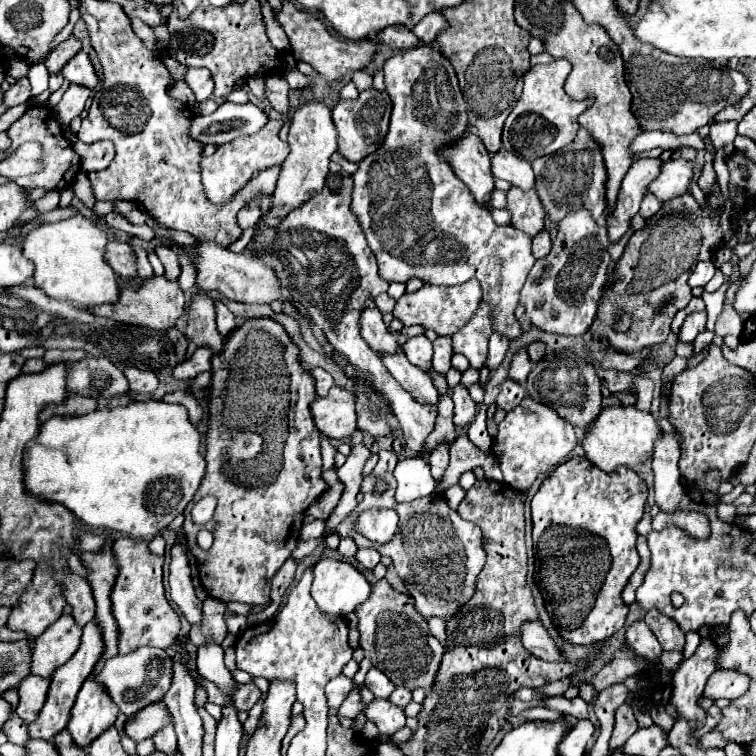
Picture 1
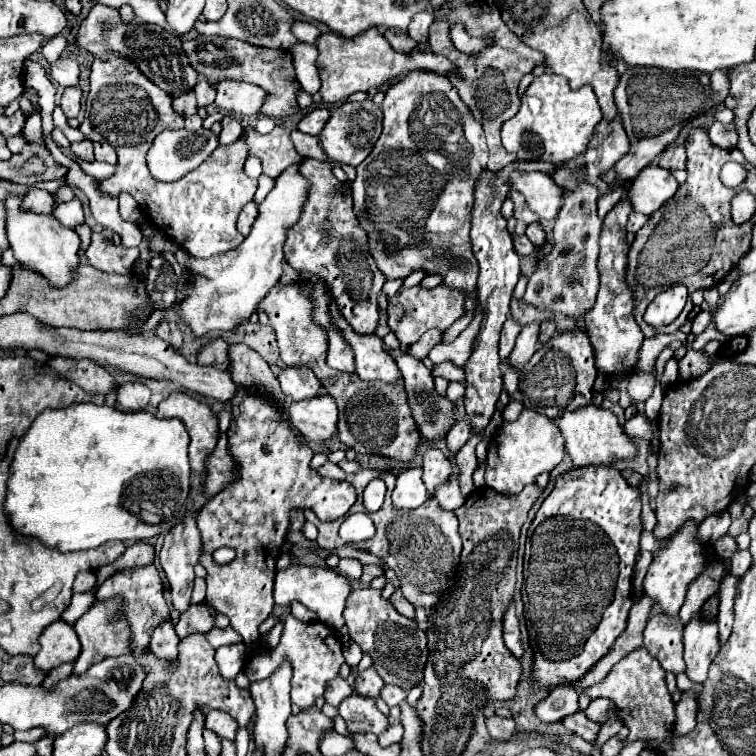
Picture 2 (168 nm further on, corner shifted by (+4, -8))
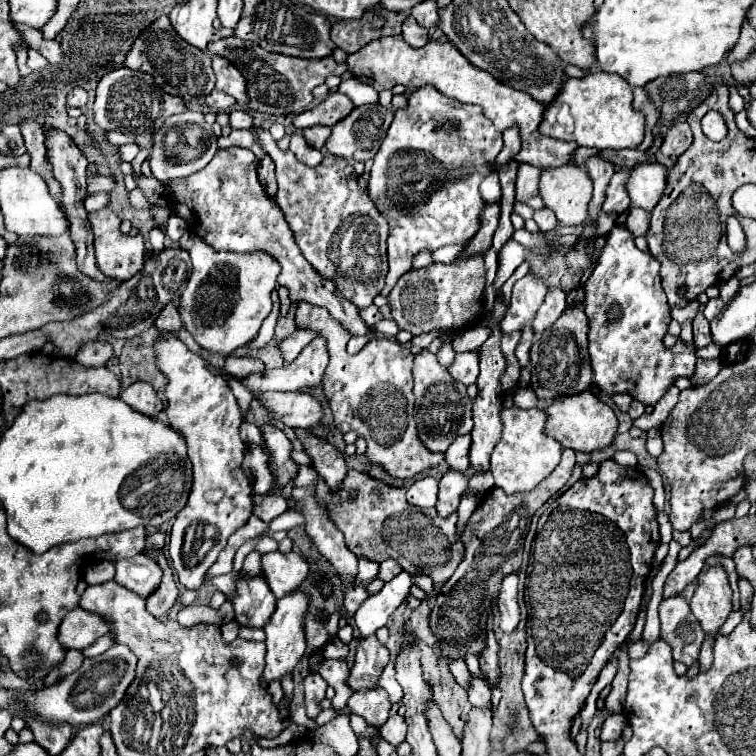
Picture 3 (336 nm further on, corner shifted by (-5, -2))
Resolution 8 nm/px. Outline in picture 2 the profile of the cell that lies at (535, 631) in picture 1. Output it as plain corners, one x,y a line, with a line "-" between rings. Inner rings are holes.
514,606
508,608
508,612
504,614
504,644
508,644
508,650
516,658
522,658
524,648
522,648
522,640
520,640
520,624
518,624

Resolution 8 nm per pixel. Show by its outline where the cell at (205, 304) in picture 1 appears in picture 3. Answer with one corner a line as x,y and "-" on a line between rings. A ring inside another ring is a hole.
229,356
225,368
227,368
231,374
235,374
235,376
245,378
245,376
249,376
249,374
263,372
263,370
265,370
265,364
263,364
259,358
255,358
255,356
243,356
243,358

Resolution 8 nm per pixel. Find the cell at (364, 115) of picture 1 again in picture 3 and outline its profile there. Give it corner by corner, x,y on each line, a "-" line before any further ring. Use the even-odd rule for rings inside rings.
369,104
369,106
359,106
353,108
349,116
345,116
343,120
339,120
333,128
331,128
331,136
325,144
325,148
333,154
333,156
341,156
347,160
359,160
359,162
367,162
373,160
375,154
381,148
381,142
387,136
387,128
393,120
393,114
389,110
385,110
381,104

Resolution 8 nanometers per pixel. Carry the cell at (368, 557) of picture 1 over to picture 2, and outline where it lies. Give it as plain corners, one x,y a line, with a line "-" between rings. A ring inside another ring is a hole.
366,564
366,566
362,568
360,582
362,582
364,586
368,586
368,584
372,582
372,578
376,578
376,576
382,576
382,568
376,566
376,564

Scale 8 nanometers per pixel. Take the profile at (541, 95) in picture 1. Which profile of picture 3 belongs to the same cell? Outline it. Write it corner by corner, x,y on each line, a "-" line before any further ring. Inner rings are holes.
591,72
585,78
569,78
557,100
547,106
541,134
577,142
587,148
637,148
645,138
645,114
633,108
631,86
613,72

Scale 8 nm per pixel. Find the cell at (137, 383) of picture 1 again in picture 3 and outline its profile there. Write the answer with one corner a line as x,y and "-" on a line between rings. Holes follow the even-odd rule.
135,382
129,388
125,388
119,394
119,400
129,404
133,410
145,414
145,416
157,416
163,410
163,402
159,400
157,392
147,382

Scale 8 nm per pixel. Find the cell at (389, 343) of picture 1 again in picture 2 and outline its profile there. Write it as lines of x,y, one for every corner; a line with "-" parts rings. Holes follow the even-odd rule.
308,160
302,164
302,172
304,176
310,176
312,192
308,194
308,204
304,204
304,212
296,228
288,232
288,240
284,244
286,262
294,270
322,278
328,284
328,290
332,292
342,316
354,332
374,334
380,320
376,298
386,280
368,254
366,232
356,224
350,184
336,180
328,162
-
322,232
332,234
332,242
328,246
322,244

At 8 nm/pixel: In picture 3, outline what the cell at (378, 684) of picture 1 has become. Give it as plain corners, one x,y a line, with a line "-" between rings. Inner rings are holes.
375,634
361,638
355,652
355,664
347,678
349,688
353,692
375,688
377,678
381,676
381,670
387,666
387,662
389,662
389,650
375,638

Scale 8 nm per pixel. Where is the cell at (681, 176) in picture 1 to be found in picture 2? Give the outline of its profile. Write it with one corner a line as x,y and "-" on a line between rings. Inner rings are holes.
646,166
632,182
628,194
636,212
644,212
650,216
656,212
666,200
670,200
678,190
678,180
670,170
660,166

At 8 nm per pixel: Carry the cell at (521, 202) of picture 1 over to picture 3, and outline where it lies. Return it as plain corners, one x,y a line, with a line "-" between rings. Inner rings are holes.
519,164
517,182
515,182
515,200
531,206
533,210
541,210
545,204
539,196
539,176
541,170
529,164

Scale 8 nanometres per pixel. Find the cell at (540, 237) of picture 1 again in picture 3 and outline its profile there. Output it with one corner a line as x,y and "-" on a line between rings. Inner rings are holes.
541,208
539,212
535,212
533,218
535,218
535,222
537,222
537,226
539,226
541,232
553,230
557,226
557,218
555,218
553,210
549,210
549,208

